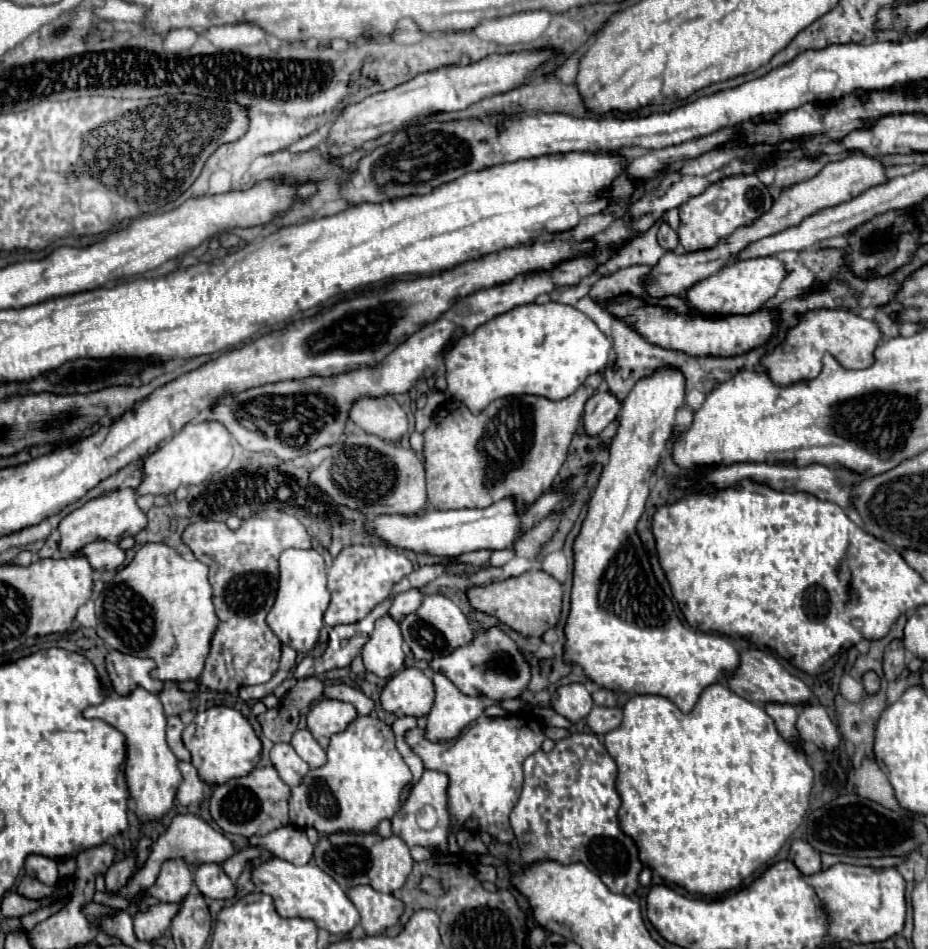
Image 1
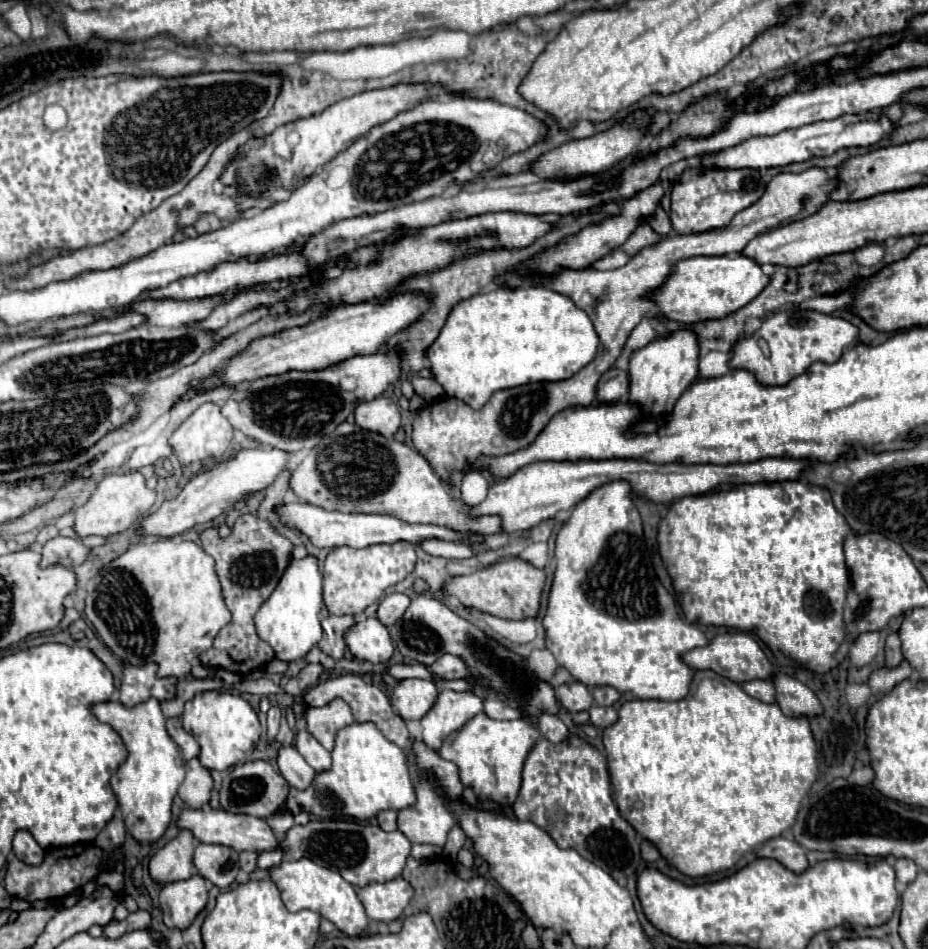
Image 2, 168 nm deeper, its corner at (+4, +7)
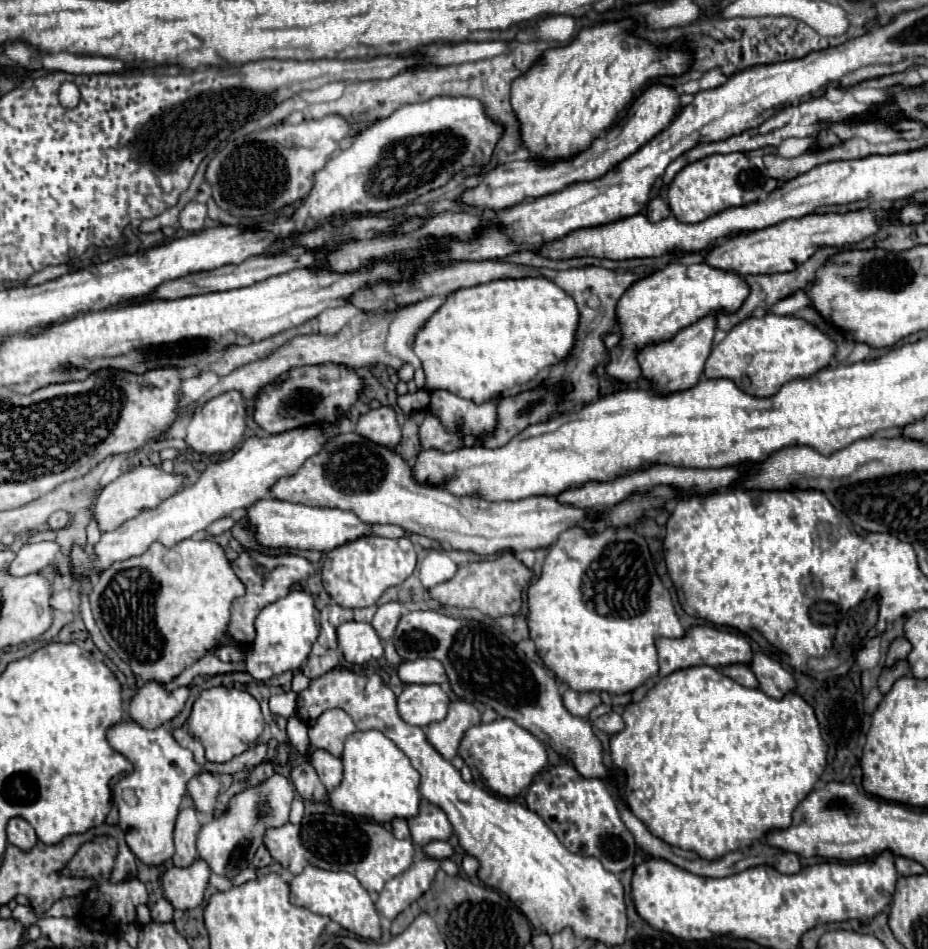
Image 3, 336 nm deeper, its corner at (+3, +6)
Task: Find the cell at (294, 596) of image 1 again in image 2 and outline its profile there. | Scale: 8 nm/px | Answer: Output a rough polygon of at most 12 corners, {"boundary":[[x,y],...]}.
{"boundary":[[315,557],[291,559],[255,615],[275,659],[319,643],[323,605]]}

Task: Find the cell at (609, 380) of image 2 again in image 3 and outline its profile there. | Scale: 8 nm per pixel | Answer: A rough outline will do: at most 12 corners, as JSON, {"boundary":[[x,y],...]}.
{"boundary":[[672,262],[618,300],[622,342],[606,378],[640,380],[636,352],[708,314],[732,314],[748,282]]}

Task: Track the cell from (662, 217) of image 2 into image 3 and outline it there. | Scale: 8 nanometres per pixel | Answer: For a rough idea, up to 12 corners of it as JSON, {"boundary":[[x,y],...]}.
{"boundary":[[662,198],[648,202],[646,216],[660,222],[670,216],[670,208]]}

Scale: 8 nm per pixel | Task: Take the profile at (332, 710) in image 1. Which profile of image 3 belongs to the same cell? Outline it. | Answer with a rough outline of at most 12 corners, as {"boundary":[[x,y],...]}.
{"boundary":[[342,708],[320,714],[308,736],[314,748],[340,756],[358,728]]}

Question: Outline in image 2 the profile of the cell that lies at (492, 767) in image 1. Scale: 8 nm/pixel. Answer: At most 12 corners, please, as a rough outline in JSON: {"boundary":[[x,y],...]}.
{"boundary":[[485,713],[439,755],[479,799],[515,803],[541,733]]}

